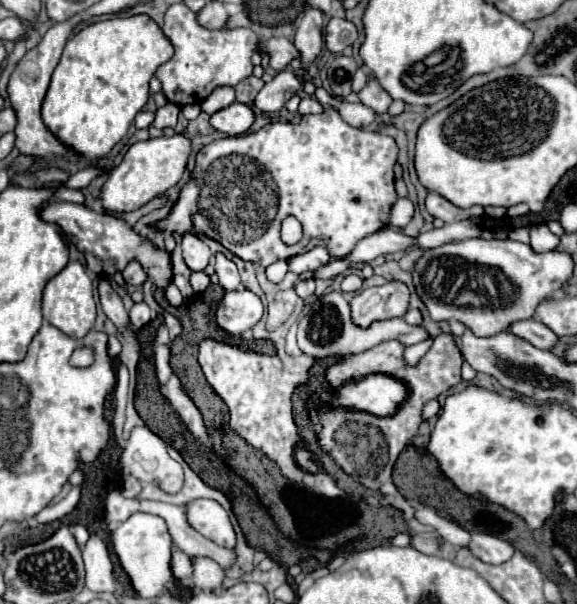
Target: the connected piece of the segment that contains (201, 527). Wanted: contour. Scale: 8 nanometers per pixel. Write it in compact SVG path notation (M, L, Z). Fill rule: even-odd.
M196 499L186 505L186 517L190 527L194 527L200 535L214 541L216 545L234 549L236 547L236 531L230 523L228 511L214 499Z

